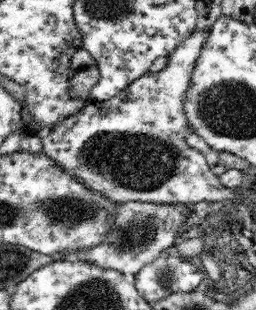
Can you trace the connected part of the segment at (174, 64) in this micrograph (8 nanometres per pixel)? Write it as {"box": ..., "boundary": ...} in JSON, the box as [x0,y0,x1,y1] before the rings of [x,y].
{"box":[42,29,235,206],"boundary":[[[195,29],[169,56],[167,64],[156,73],[145,73],[143,76],[136,78],[131,84],[127,85],[125,90],[119,92],[114,98],[107,101],[90,100],[84,104],[84,107],[74,115],[64,118],[54,129],[51,129],[42,134],[43,151],[47,156],[51,157],[57,167],[63,167],[63,169],[69,171],[73,177],[79,177],[89,189],[107,197],[113,201],[117,201],[118,204],[123,204],[131,201],[152,202],[153,204],[175,204],[175,205],[187,205],[193,204],[198,206],[200,204],[217,203],[223,200],[235,200],[235,191],[233,189],[223,186],[223,183],[219,181],[219,177],[211,172],[206,158],[199,150],[187,145],[186,138],[191,132],[189,123],[187,123],[187,115],[183,111],[183,103],[186,98],[187,88],[191,84],[191,74],[193,68],[195,68],[195,62],[199,58],[201,48],[208,37],[207,30]]]}

